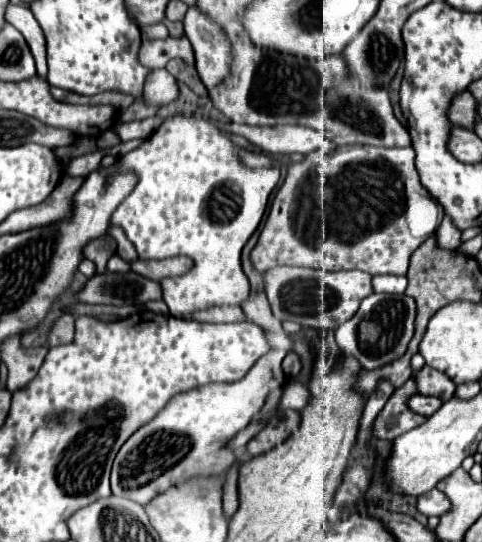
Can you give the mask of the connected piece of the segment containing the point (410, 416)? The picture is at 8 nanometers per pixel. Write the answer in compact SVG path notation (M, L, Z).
M409 379L401 389L397 389L385 403L381 413L373 421L373 437L393 441L395 437L419 427L425 417L407 409L407 399L415 393L415 381Z

